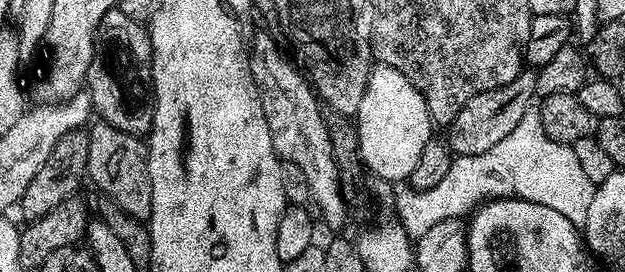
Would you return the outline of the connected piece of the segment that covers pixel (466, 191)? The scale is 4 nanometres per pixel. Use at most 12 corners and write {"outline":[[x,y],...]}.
{"outline":[[532,107],[431,190],[393,193],[410,238],[487,200],[539,202],[578,230],[594,187]]}

